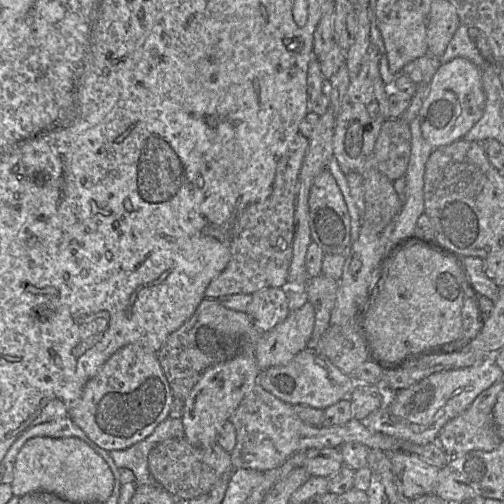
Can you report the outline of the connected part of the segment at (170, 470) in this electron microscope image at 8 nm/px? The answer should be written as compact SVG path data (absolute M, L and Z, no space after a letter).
M185 437L171 438L157 444L149 453L148 466L154 480L181 501L189 501L209 492L225 473L234 470L230 453L218 442L195 447Z

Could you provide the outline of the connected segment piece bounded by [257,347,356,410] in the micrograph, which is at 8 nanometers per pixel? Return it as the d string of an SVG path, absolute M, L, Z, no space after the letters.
M308 347L299 352L287 365L262 370L257 383L285 403L322 410L349 397L356 384L352 376L344 374L328 358L316 349Z

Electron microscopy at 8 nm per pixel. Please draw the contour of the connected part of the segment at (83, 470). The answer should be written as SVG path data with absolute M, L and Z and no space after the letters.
M34 437L16 456L11 488L14 496L45 491L71 503L105 503L114 487L114 477L105 460L83 440L75 437Z

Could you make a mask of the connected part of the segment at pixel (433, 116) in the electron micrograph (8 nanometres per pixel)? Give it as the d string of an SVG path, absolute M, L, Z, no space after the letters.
M465 58L442 63L435 72L419 112L422 135L435 149L462 139L484 113L486 97L478 67Z

